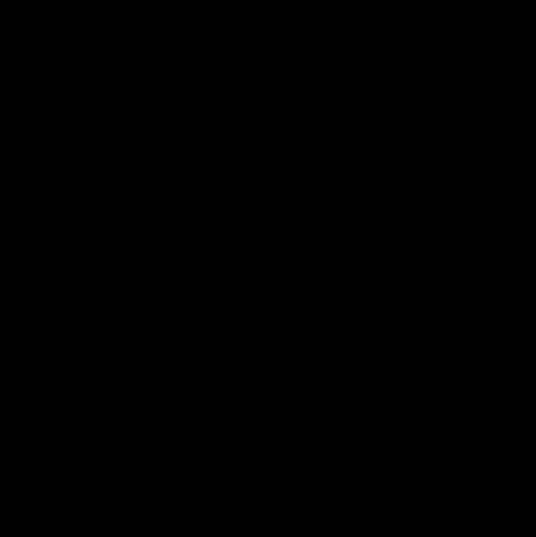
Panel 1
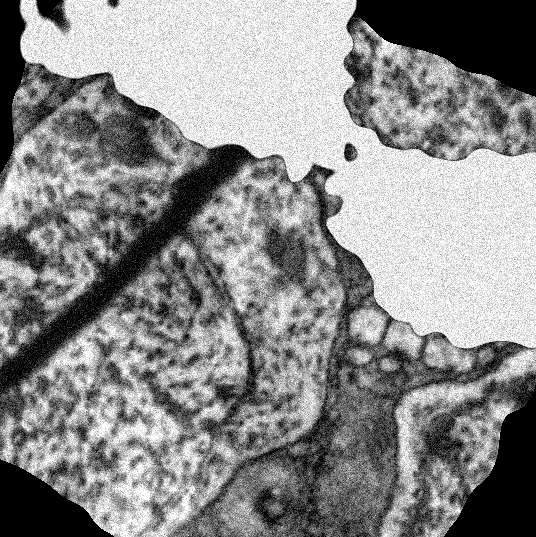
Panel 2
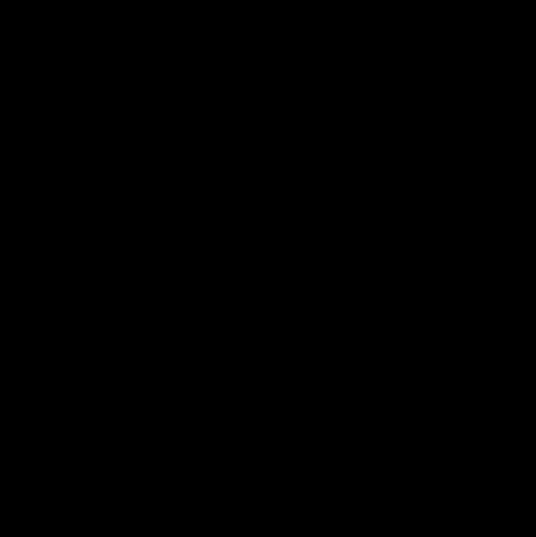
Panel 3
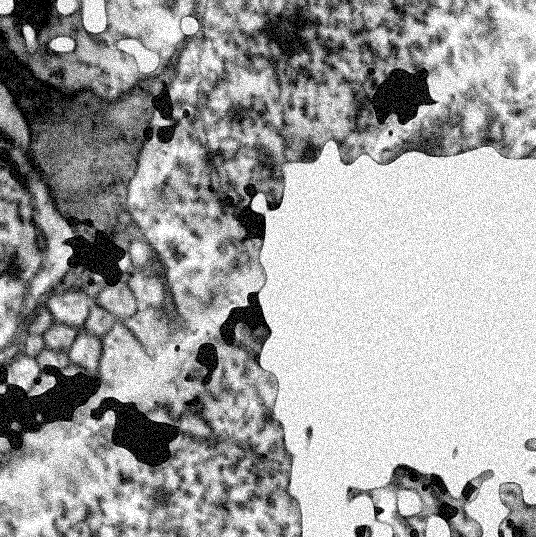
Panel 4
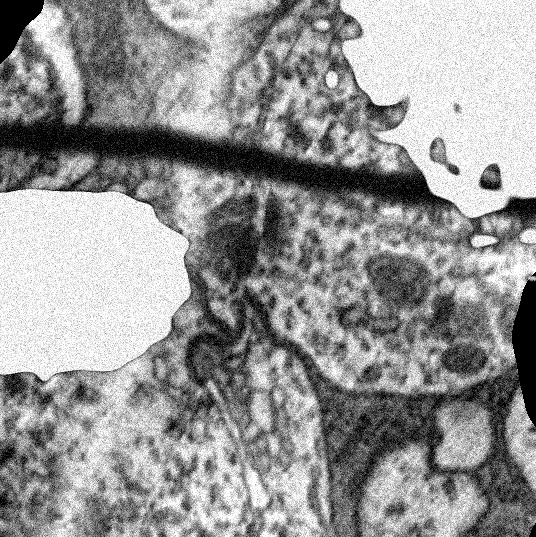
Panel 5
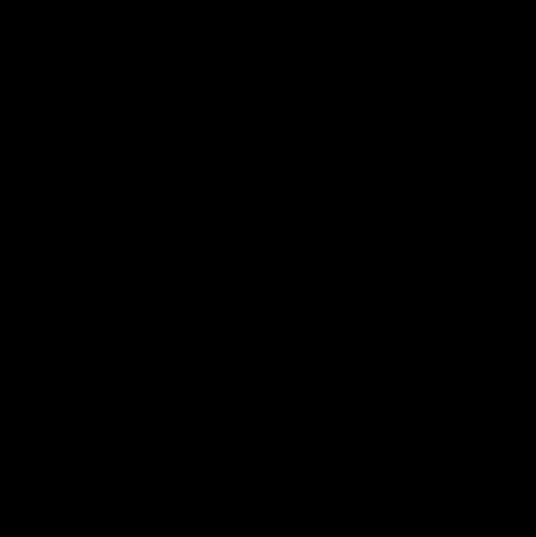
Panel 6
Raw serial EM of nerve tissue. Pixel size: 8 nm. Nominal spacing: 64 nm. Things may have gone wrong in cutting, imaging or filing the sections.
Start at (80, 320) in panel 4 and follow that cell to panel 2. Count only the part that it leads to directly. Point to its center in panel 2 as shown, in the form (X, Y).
(447, 354)

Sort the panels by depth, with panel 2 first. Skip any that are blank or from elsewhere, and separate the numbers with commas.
2, 5, 4

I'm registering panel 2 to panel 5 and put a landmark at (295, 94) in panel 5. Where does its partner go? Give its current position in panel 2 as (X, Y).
(178, 448)

